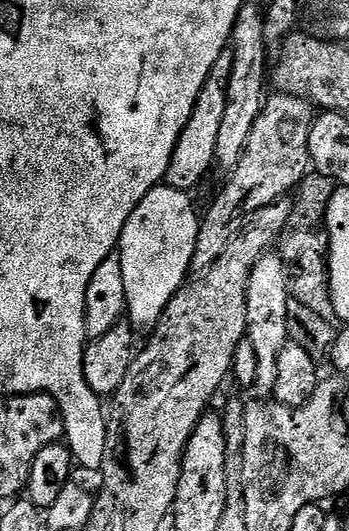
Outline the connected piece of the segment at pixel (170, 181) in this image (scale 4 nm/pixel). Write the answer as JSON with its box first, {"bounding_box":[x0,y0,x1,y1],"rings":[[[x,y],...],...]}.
{"bounding_box":[165,53,233,192],"rings":[[[233,53],[220,55],[216,64],[212,64],[212,72],[208,72],[208,80],[204,80],[204,88],[200,88],[200,96],[192,108],[192,116],[180,132],[176,148],[172,152],[172,160],[168,164],[165,185],[174,189],[194,192],[194,189],[206,178],[206,173],[215,169],[216,140],[220,133],[220,123],[224,117],[224,100],[228,92],[228,80],[232,76]]]}

